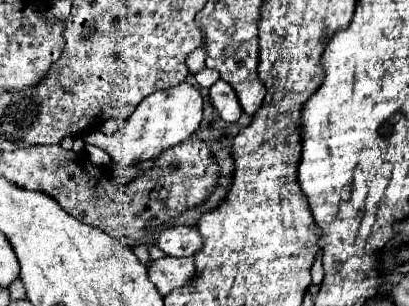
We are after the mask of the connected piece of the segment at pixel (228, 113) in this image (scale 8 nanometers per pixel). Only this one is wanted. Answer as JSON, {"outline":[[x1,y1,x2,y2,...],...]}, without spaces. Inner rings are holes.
{"outline":[[219,79,219,81,211,87,209,97,211,97,211,103,213,103,213,107,219,111,219,115,221,115,223,121,235,123,235,121,241,117,243,109,241,109,241,105,239,105,239,99,237,99,233,87,229,87,225,81]]}

